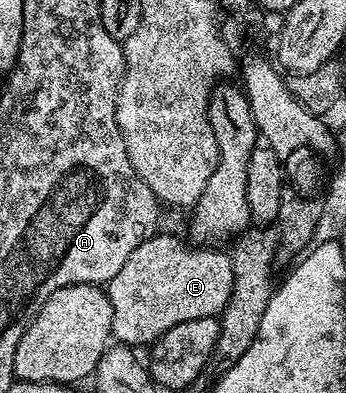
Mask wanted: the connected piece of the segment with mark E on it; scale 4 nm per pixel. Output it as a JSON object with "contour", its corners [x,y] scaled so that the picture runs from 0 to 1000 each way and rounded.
{"contour":[[[457,590],[379,651],[309,723],[327,786],[327,860],[376,885],[428,883],[506,824],[627,809],[650,791],[679,733],[671,654],[639,631],[543,636],[500,595]]]}

